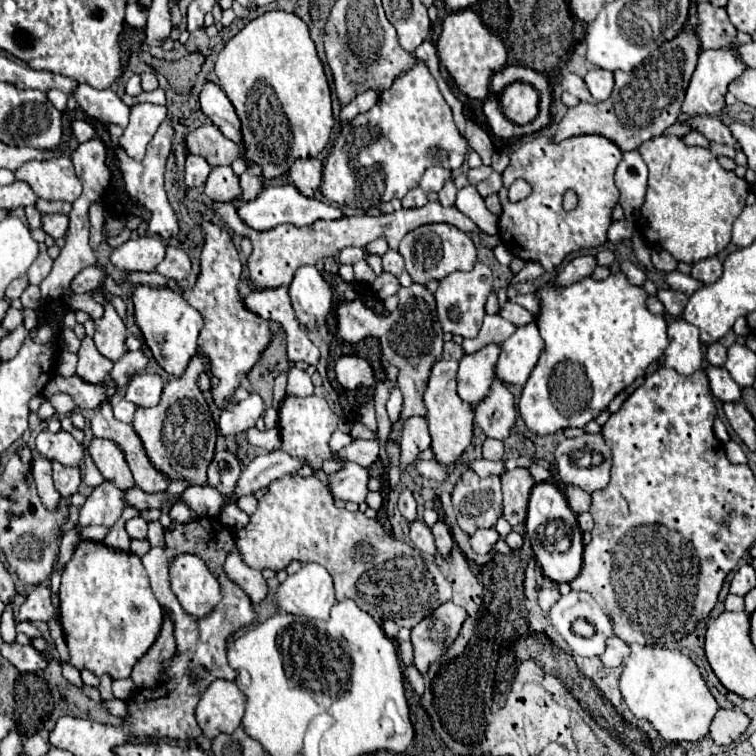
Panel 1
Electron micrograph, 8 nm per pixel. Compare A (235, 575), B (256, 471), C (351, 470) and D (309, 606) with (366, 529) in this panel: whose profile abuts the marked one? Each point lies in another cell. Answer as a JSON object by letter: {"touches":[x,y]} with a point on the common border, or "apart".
{"A":{"touches":[245,562]},"B":{"touches":[282,476]},"C":{"touches":[330,492]},"D":{"touches":[328,572]}}

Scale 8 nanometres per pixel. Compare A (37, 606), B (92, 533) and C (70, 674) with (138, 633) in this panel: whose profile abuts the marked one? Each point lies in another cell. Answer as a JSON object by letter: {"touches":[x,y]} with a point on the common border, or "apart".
{"A":{"touches":[59,612]},"B":{"touches":[91,540]},"C":{"touches":[73,666]}}

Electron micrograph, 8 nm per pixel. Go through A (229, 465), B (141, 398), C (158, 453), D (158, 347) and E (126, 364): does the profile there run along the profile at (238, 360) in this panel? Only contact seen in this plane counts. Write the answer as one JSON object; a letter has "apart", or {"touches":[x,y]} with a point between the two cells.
{"A":"apart","B":"apart","C":{"touches":[208,358]},"D":{"touches":[198,312]},"E":"apart"}

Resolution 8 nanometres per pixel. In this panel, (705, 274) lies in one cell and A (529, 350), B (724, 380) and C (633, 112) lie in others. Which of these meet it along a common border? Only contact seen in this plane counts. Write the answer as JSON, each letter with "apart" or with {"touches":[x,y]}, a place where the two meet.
{"A":"apart","B":"apart","C":"apart"}

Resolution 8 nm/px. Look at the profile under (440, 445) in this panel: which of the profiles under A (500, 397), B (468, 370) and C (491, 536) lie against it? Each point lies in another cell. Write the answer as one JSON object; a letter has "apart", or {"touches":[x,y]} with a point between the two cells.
{"A":{"touches":[473,417]},"B":{"touches":[456,389]},"C":"apart"}

